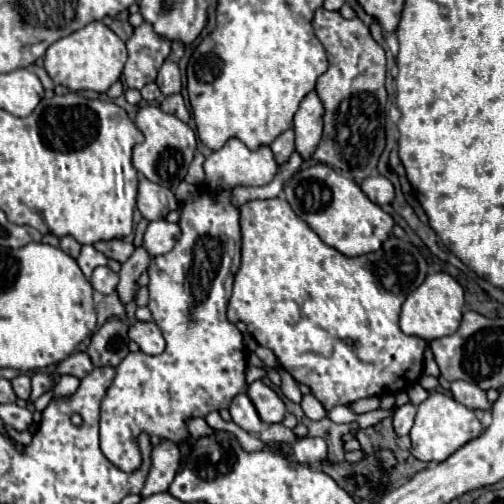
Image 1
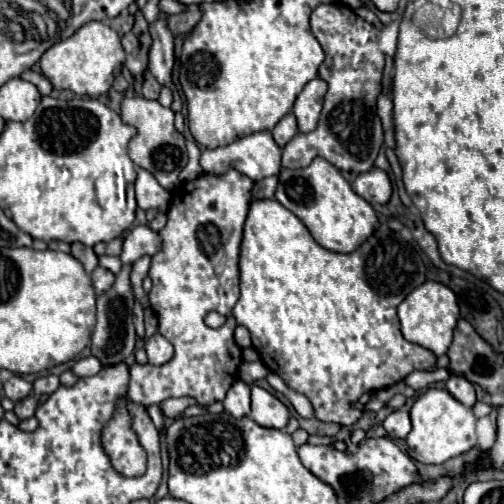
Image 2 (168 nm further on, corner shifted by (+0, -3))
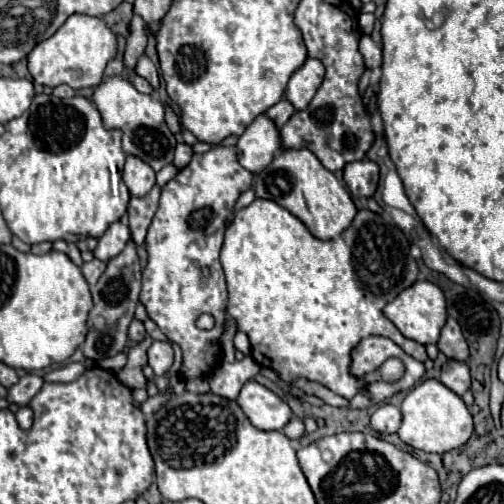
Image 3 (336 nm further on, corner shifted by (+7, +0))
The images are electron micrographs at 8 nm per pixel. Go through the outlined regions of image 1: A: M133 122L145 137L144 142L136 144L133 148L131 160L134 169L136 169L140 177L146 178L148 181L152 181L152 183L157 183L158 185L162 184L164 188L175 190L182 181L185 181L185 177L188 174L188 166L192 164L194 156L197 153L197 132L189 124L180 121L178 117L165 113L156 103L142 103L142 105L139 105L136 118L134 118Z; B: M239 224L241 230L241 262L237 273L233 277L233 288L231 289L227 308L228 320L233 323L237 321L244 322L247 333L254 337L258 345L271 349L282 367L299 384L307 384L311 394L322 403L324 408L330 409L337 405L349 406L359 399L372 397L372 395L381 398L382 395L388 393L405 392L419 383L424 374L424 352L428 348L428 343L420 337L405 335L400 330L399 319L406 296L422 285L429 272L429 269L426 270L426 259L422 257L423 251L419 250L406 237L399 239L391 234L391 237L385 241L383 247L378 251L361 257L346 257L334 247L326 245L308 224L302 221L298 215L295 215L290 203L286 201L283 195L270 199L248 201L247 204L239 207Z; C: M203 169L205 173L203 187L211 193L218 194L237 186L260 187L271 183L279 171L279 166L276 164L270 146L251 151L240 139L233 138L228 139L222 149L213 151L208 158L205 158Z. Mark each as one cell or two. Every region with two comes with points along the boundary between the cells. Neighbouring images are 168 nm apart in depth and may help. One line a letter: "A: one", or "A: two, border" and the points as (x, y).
A: one
B: one
C: one

